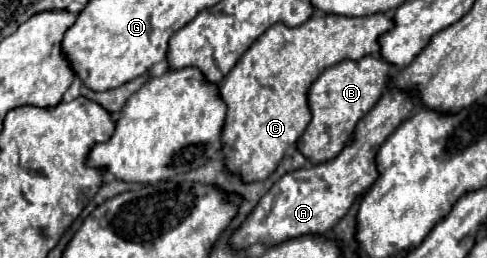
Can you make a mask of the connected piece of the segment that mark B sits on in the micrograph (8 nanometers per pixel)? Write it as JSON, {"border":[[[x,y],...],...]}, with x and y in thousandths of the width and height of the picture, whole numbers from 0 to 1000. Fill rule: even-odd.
{"border":[[[745,221],[737,236],[700,236],[667,267],[630,353],[630,407],[639,430],[639,477],[610,547],[614,593],[622,593],[639,632],[667,632],[692,609],[700,562],[717,547],[733,469],[758,438],[758,422],[778,391],[795,345],[799,244],[782,221]]]}

